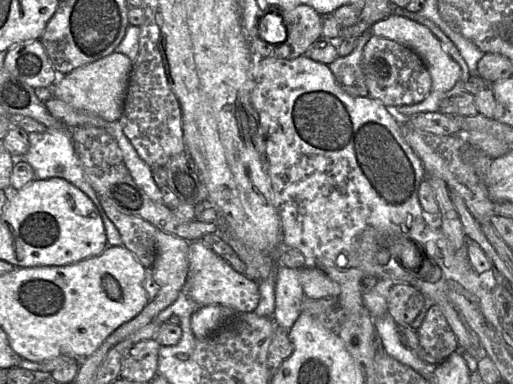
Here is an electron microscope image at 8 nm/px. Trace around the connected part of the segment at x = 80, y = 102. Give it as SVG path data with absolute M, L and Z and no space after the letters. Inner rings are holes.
M113 52L81 66L67 75L59 75L52 86L53 97L77 110L91 112L106 121L118 121L123 113L125 96L133 62L124 54Z

